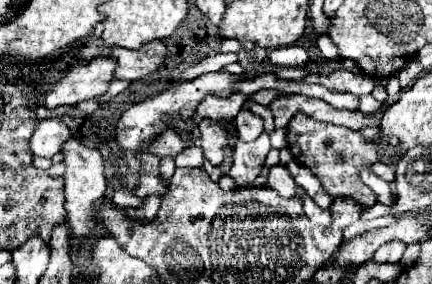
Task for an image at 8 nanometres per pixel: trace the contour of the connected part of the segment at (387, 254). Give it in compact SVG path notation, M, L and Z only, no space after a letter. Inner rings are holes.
M391 241L391 243L385 243L381 245L375 255L373 255L373 261L381 261L381 263L397 263L401 259L405 251L405 245L399 243L399 241Z

